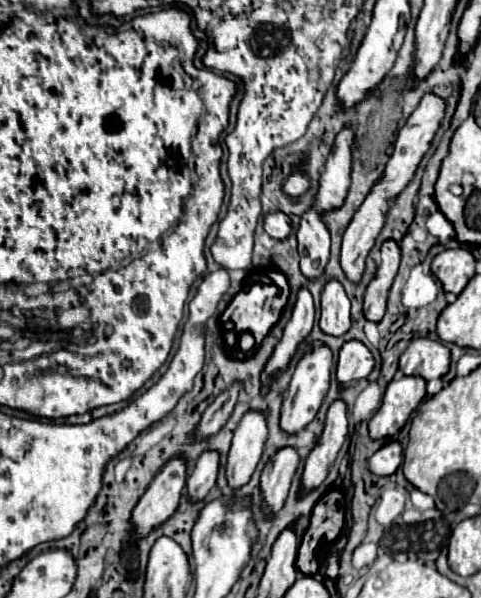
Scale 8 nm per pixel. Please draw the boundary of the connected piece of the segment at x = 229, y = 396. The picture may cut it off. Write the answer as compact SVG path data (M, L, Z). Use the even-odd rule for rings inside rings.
M234 383L232 387L228 387L224 393L220 393L214 403L204 411L200 423L198 423L198 431L194 431L194 439L208 439L210 435L216 435L228 421L234 405L236 405L236 397L238 397L238 383Z

